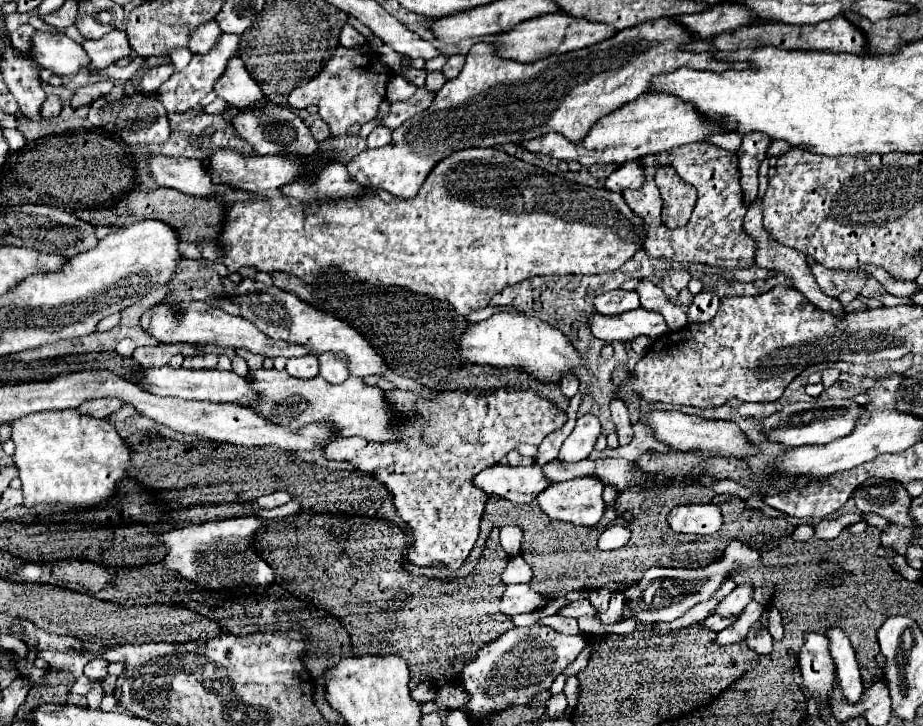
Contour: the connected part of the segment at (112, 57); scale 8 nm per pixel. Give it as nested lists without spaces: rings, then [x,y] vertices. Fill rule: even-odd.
[[[113,30],[107,36],[103,36],[101,40],[85,40],[83,48],[91,58],[91,68],[97,68],[97,70],[103,70],[103,68],[115,64],[117,60],[133,54],[127,34],[121,30]]]

